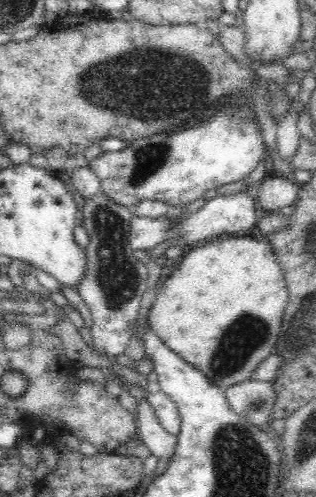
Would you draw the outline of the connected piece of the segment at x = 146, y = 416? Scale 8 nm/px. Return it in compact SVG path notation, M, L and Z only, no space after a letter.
M136 398L137 408L135 419L137 431L139 432L139 441L144 443L159 460L170 463L178 438L176 435L169 434L165 428L160 425L158 417L154 414L154 409L150 406L147 399Z

